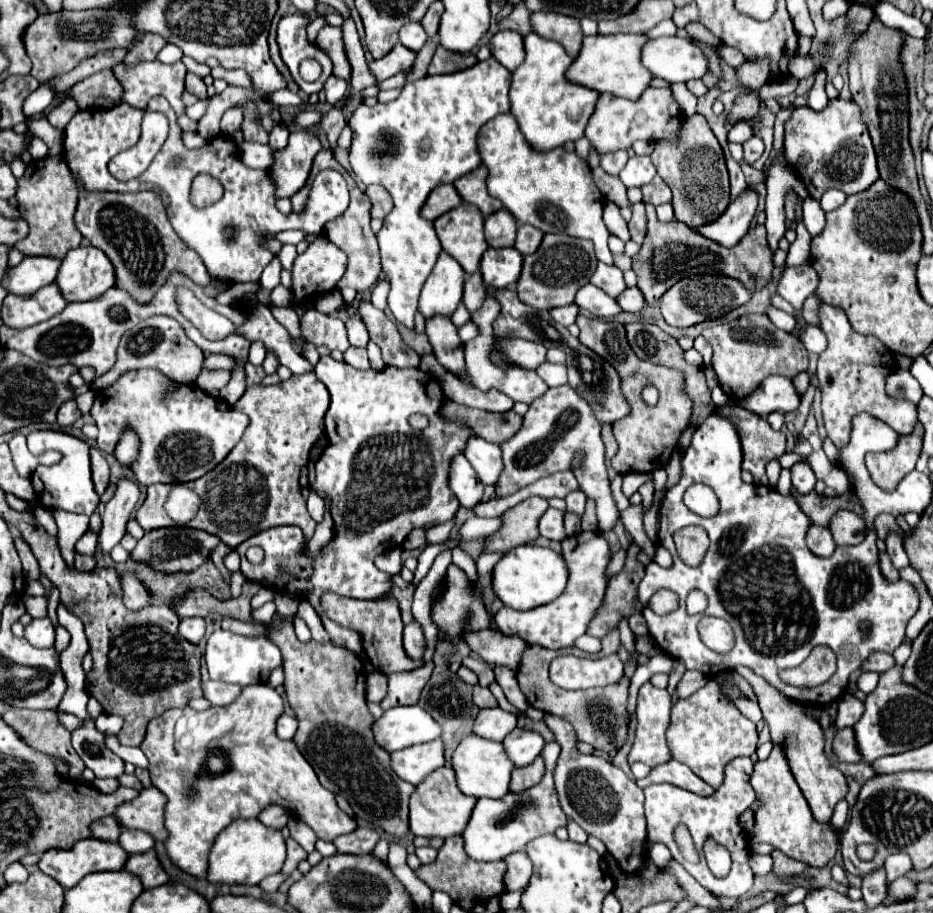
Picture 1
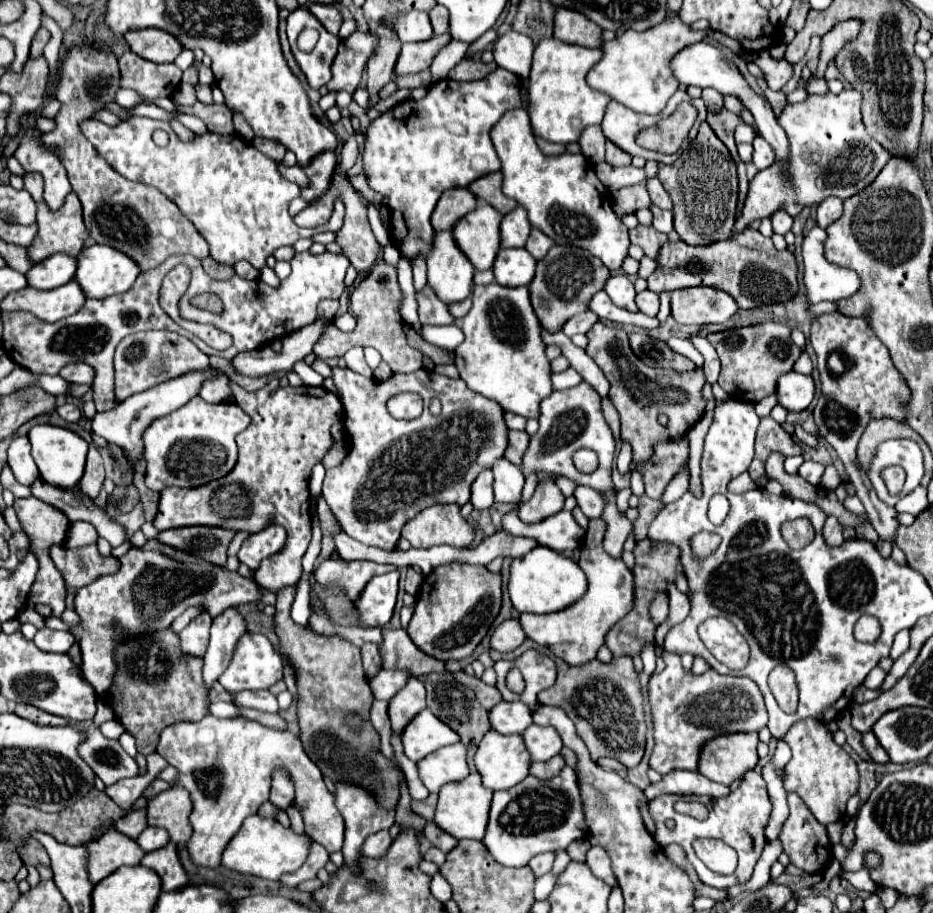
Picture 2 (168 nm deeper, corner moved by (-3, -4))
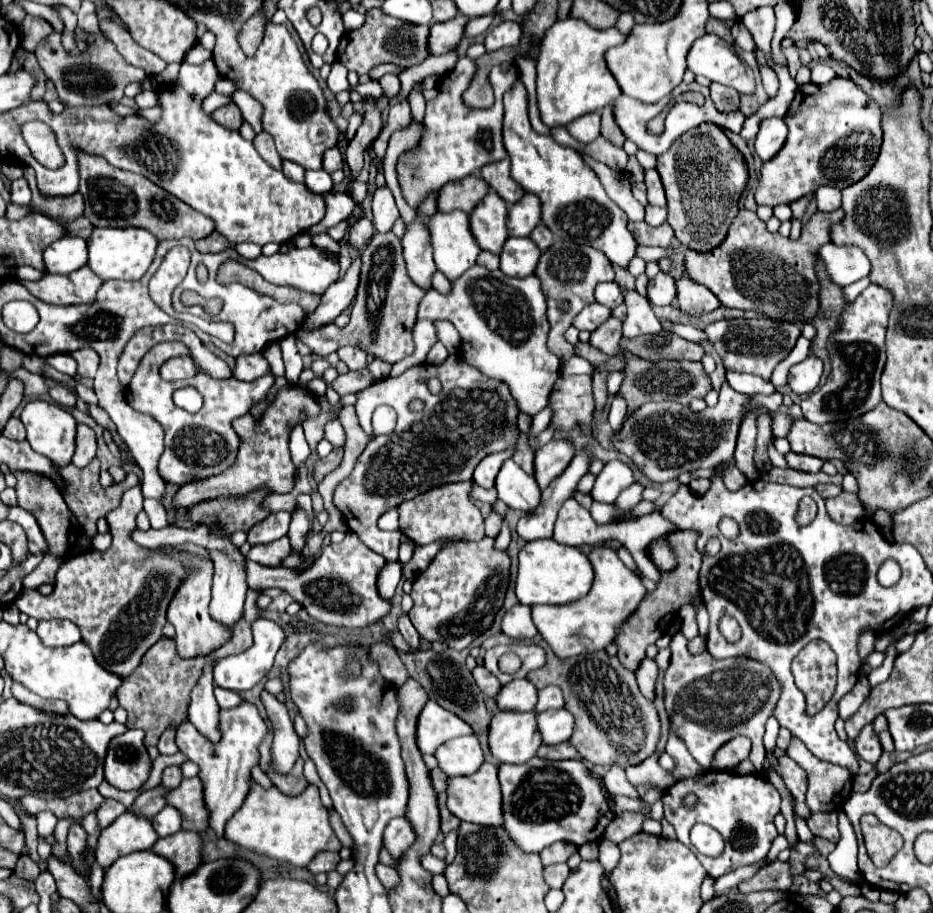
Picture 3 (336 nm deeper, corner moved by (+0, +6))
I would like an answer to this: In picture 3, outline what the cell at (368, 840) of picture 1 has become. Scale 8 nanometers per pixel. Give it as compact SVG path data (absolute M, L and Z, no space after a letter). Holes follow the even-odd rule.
M394 818L384 830L384 846L392 854L392 858L402 856L416 842L416 832L406 818Z

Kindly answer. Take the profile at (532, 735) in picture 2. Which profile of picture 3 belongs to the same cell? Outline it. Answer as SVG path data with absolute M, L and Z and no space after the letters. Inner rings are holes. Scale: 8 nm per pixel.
M546 710L538 714L538 730L542 732L544 744L558 744L570 740L574 732L574 716L562 710Z

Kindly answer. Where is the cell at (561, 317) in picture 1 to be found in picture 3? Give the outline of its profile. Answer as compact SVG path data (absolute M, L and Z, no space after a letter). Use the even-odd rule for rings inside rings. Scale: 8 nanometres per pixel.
M594 302L594 304L586 306L586 308L574 318L574 326L576 326L578 330L588 330L588 332L592 332L592 330L596 330L600 324L604 324L610 316L612 316L612 310L610 310L610 308L606 308L606 306L602 306L602 304Z

